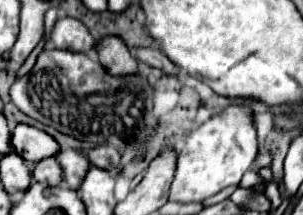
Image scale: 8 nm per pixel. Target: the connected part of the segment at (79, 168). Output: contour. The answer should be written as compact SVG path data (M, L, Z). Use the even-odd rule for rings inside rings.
M66 148L60 150L56 154L56 160L62 164L64 170L64 182L72 188L78 190L78 184L82 184L82 176L86 176L86 172L90 170L90 160L86 160L86 156L82 156L82 152Z

